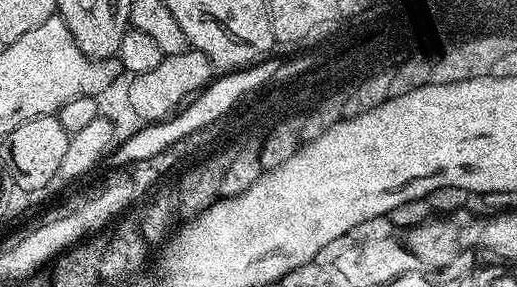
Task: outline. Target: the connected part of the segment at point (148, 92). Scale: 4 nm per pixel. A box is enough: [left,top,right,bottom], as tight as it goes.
[129,47,216,123]

